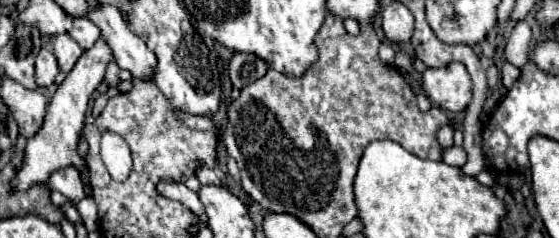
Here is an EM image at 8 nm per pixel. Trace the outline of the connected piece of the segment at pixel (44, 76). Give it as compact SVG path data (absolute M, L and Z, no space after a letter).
M41 49L35 63L35 81L39 87L49 87L55 81L55 75L59 73L59 65L55 55L49 49Z

